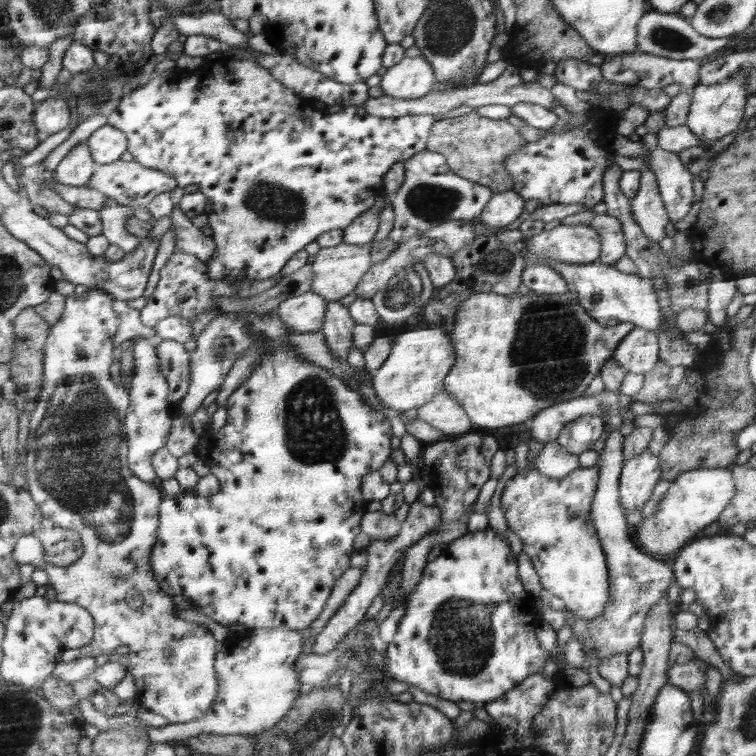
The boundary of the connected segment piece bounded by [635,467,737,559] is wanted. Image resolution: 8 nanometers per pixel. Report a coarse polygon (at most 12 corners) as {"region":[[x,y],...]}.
{"region":[[726,468],[686,471],[635,526],[672,559],[736,494]]}

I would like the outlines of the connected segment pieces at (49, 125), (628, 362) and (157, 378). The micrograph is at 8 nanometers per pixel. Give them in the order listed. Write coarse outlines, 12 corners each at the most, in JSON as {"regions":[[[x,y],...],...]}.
{"regions":[[[50,98],[35,112],[44,136],[65,131],[74,120],[68,98]],[[635,327],[611,360],[627,373],[659,366],[653,331]],[[155,341],[134,346],[137,370],[125,416],[129,468],[158,481],[153,455],[173,414]]]}

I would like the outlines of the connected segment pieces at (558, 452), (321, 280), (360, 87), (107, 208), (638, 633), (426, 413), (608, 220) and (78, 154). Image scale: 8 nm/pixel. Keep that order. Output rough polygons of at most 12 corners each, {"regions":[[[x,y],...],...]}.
{"regions":[[[548,442],[530,468],[564,478],[580,467],[579,456]],[[368,243],[321,248],[310,291],[328,302],[357,290],[372,266]],[[259,54],[258,65],[296,94],[328,108],[362,106],[365,82],[336,82],[290,55]],[[115,199],[98,208],[102,235],[132,254],[142,239],[124,229],[132,208]],[[605,427],[593,524],[608,564],[606,610],[573,636],[598,662],[641,646],[676,572],[628,538],[624,435]],[[440,392],[417,418],[450,437],[473,425],[461,403]],[[590,208],[569,215],[564,224],[596,229],[602,243],[598,263],[614,266],[627,246],[622,224]],[[86,140],[72,147],[58,164],[57,182],[89,183],[96,162]]]}

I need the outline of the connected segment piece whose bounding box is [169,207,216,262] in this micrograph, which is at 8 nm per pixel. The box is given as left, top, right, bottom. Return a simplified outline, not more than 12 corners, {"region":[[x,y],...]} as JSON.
{"region":[[174,207],[170,230],[176,251],[194,254],[202,262],[216,242]]}

